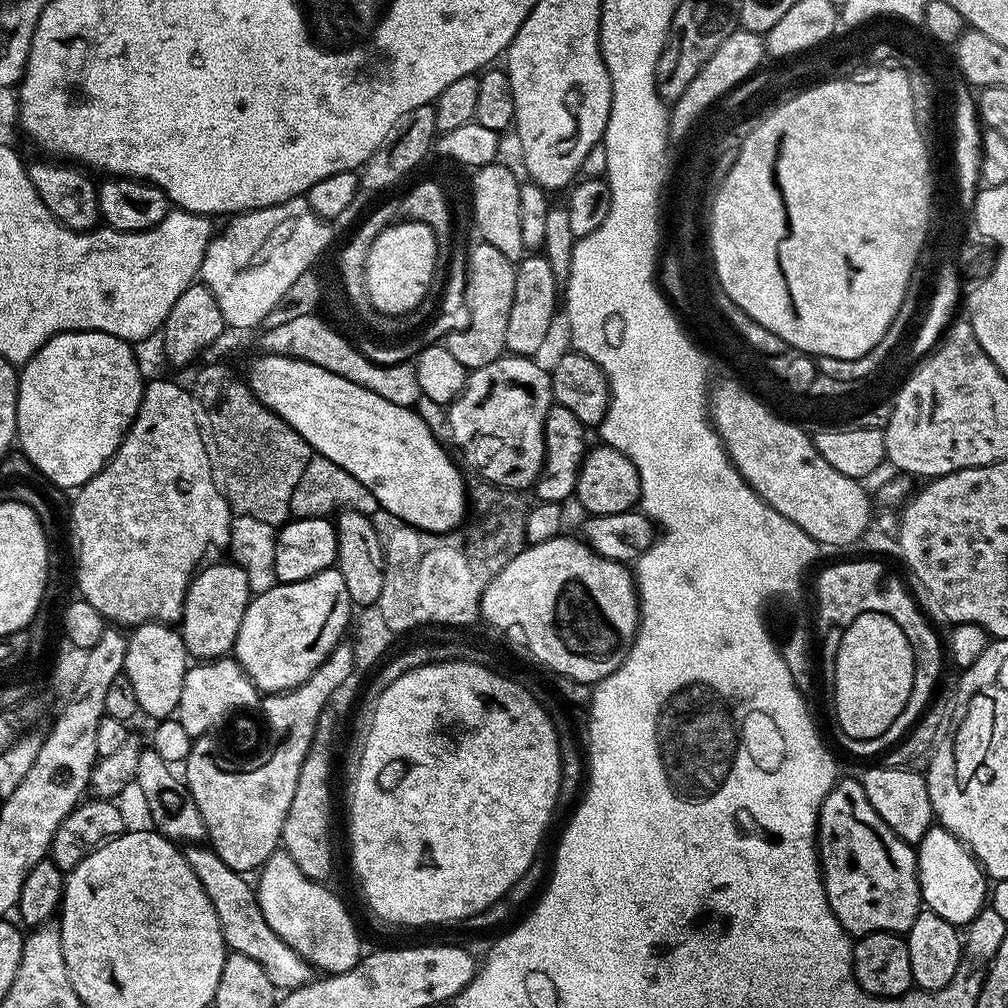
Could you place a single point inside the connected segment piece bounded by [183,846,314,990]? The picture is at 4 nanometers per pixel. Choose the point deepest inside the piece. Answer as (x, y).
(244, 931)

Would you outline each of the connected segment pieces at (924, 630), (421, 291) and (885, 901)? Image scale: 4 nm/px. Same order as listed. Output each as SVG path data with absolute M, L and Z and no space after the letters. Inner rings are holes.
M900 579L897 584L890 584L890 586L892 588L882 590L882 596L890 598L890 592L892 592L892 600L872 600L872 612L886 614L890 618L894 618L894 622L898 622L898 626L902 626L902 634L906 634L906 638L910 642L910 650L914 654L914 686L902 714L898 714L898 718L894 718L890 730L884 732L884 740L878 738L866 740L862 738L859 744L852 744L852 747L848 749L853 757L872 758L872 748L880 750L880 744L885 744L888 749L891 749L919 721L937 691L936 683L940 680L940 671L944 668L944 660L946 664L946 652L942 647L941 637L940 640L936 637L935 630L928 625L927 618L920 613L915 598L908 593L907 583Z
M409 219L391 223L374 239L373 245L370 246L369 256L366 258L363 291L366 293L367 303L372 303L377 308L375 310L377 313L386 316L408 315L428 296L435 266L436 235L430 226Z
M837 779L820 807L818 855L826 898L845 932L856 938L869 936L872 932L908 933L910 926L914 926L914 918L922 910L922 885L916 876L916 854L917 849L913 845L898 838L898 834L894 834L894 830L890 830L890 826L878 818L878 810L870 806L864 785L859 779Z

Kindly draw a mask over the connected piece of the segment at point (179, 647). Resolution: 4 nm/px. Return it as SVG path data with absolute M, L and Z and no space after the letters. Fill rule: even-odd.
M137 624L131 629L122 675L130 678L130 686L134 686L134 698L138 698L138 706L143 715L153 716L153 721L159 722L169 719L175 713L178 702L182 698L182 682L186 678L189 667L188 651L175 627L167 624Z

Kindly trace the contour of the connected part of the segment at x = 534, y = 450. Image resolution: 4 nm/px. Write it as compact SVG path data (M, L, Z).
M505 354L498 357L494 362L490 362L481 368L473 368L468 373L468 381L464 384L464 389L460 392L460 397L453 400L447 405L447 435L450 440L456 443L456 448L460 451L459 459L469 464L473 468L475 475L482 480L488 480L491 484L497 484L499 488L511 488L513 490L531 489L535 485L536 480L540 476L540 467L544 464L544 423L546 422L546 414L552 408L554 403L552 399L552 377L547 367L543 368L540 364L535 364L535 359L526 356L514 356Z

